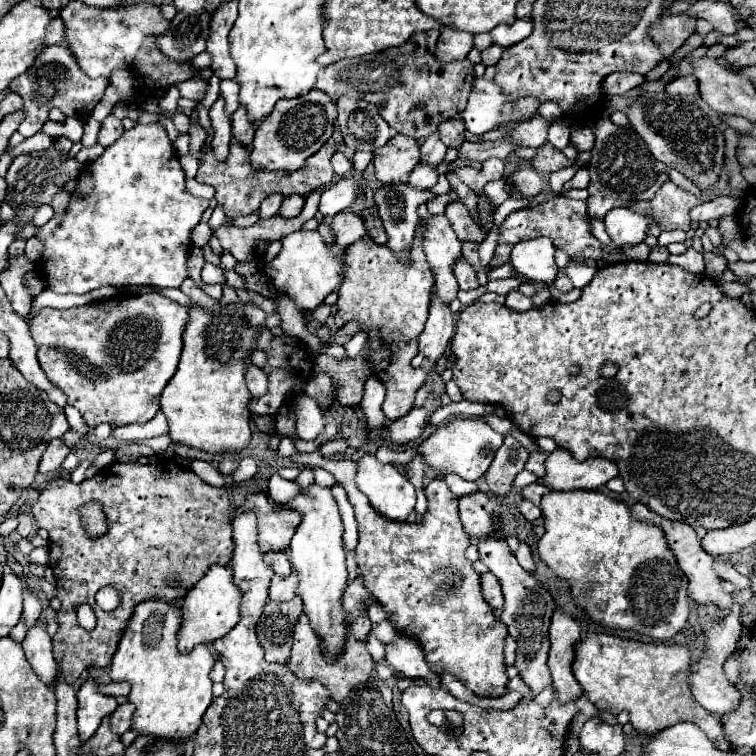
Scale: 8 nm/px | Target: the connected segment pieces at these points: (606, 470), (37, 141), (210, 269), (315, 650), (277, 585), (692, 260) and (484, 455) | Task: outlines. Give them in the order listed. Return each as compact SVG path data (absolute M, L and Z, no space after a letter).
M556 449L546 459L546 475L538 479L554 491L566 489L598 489L618 477L618 467L610 459L576 461L566 449Z
M40 131L40 133L32 135L32 137L24 139L24 141L22 141L20 145L16 145L16 147L6 147L6 153L10 153L12 157L18 157L18 155L34 153L34 151L44 151L44 149L48 149L52 143L54 143L54 139L48 137L48 135L44 135L44 133Z
M206 263L204 269L202 269L202 281L204 283L220 283L220 285L226 285L226 277L224 277L224 271L216 265L210 265Z
M300 615L296 627L294 627L294 643L292 643L292 651L290 651L290 657L286 661L286 667L290 671L296 673L298 679L312 679L312 681L318 681L322 683L328 691L330 691L330 697L336 701L336 703L342 703L348 693L358 685L358 683L364 683L372 677L372 667L374 667L374 661L366 649L364 643L356 641L352 635L348 635L348 641L346 641L346 649L342 653L342 657L336 661L336 663L328 663L324 657L322 657L322 651L320 651L320 643L318 643L318 635L312 631L310 627L310 621L306 615Z
M292 573L290 577L282 579L278 575L272 577L272 583L270 583L270 597L268 601L290 601L294 597L294 591L296 591L296 585L298 585L298 577L296 573Z
M692 247L686 249L682 255L670 255L668 259L674 265L680 265L686 271L694 271L694 273L704 273L704 259L702 253L696 253Z
M456 417L448 423L440 425L426 441L422 441L420 455L434 469L436 475L456 473L458 477L462 477L466 481L476 481L478 477L482 477L488 471L490 461L494 459L494 453L502 445L502 441L504 441L504 435L496 433L484 419Z

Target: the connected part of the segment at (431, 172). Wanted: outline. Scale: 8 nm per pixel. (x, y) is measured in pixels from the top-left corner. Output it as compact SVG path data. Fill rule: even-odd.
M418 165L418 167L414 167L414 173L410 173L408 185L418 189L418 191L426 191L426 189L434 187L436 181L438 181L436 169L432 169L428 165Z

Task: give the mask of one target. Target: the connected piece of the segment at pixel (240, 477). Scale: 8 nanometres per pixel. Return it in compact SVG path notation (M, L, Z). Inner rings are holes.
M248 457L248 459L242 459L242 463L240 463L240 467L234 471L232 479L234 479L234 483L248 481L248 479L252 479L252 477L256 475L256 471L258 471L258 467L256 467L256 461Z

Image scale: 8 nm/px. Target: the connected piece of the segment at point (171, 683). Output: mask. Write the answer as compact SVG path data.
M162 599L140 603L134 609L134 617L128 621L108 673L112 681L126 681L132 687L128 695L128 701L136 705L132 731L174 743L184 743L198 731L202 715L212 703L212 681L208 673L216 661L216 653L210 645L198 645L190 653L180 653L176 649L180 621L178 605L170 605Z

